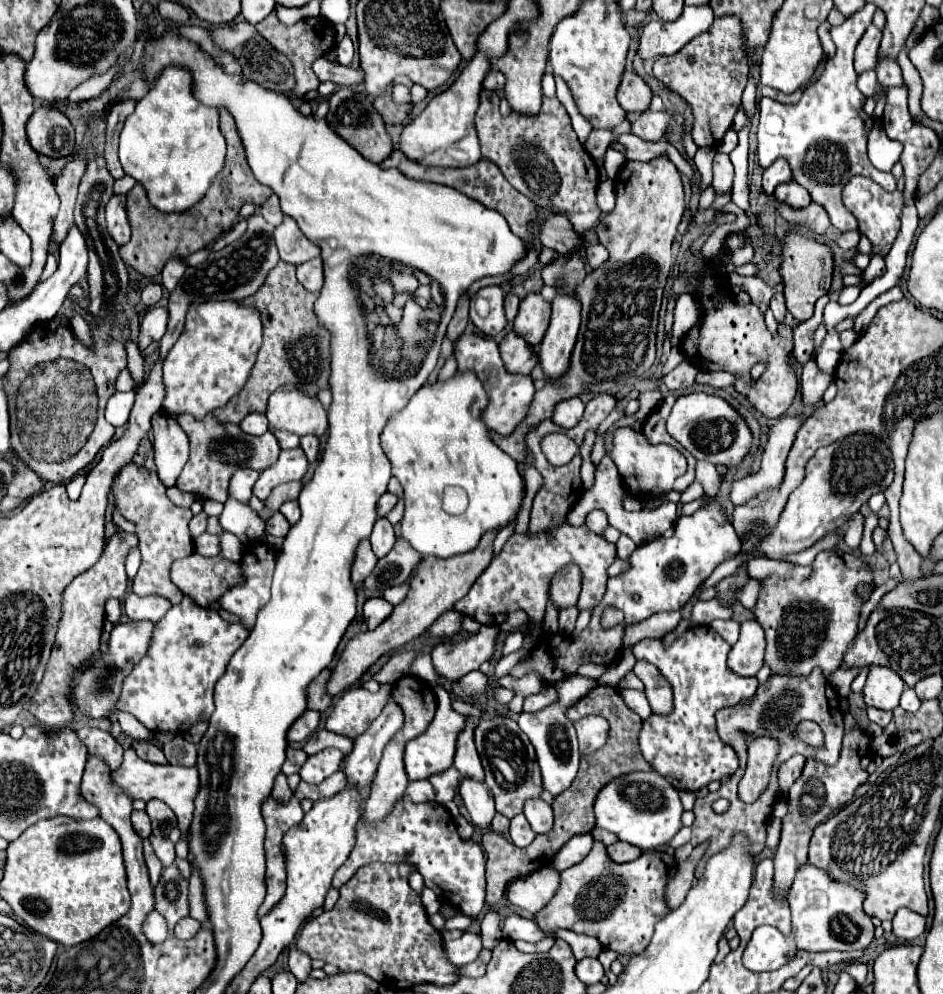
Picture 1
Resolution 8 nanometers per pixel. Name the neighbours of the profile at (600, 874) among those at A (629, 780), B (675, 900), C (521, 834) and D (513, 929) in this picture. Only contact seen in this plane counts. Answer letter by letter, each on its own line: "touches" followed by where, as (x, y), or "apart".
A: touches (652, 850)
B: touches (663, 893)
C: apart
D: touches (539, 927)

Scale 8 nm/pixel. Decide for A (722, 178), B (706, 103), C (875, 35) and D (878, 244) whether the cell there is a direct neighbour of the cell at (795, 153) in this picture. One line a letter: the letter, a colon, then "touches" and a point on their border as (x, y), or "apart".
A: apart
B: apart
C: touches (855, 48)
D: touches (869, 179)

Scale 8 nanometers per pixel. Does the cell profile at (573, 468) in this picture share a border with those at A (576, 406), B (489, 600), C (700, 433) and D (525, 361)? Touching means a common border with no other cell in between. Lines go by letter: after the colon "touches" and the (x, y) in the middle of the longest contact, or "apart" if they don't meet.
A: touches (555, 423)
B: touches (546, 531)
C: apart
D: apart

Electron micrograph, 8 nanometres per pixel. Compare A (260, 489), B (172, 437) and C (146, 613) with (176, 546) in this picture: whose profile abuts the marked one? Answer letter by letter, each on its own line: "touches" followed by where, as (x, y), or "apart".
A: apart
B: touches (160, 481)
C: touches (150, 595)

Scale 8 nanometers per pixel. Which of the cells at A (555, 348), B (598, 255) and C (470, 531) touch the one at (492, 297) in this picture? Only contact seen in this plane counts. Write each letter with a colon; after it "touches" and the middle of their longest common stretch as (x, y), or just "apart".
A: apart
B: apart
C: apart

